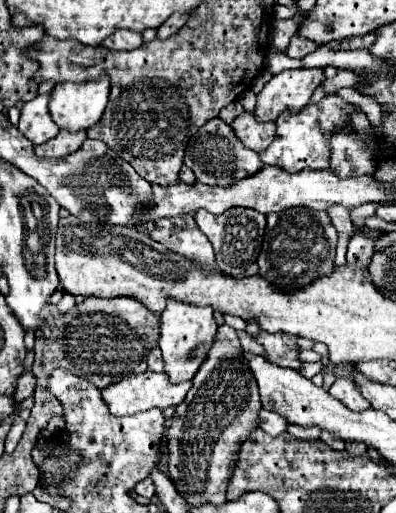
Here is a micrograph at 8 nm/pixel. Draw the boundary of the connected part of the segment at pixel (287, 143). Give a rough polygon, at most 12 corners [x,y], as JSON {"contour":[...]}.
{"contour":[[338,95],[276,119],[264,165],[328,169],[330,137],[350,125]]}

